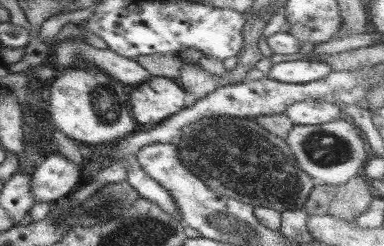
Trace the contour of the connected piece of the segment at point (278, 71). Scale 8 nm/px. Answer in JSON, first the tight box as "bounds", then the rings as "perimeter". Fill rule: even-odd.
{"bounds":[266,60,330,84],"perimeter":[[[293,60],[271,65],[266,77],[283,84],[301,84],[319,80],[330,72],[330,66],[322,61]]]}

